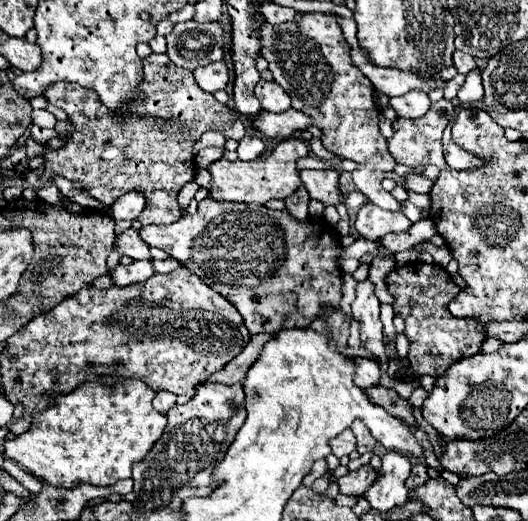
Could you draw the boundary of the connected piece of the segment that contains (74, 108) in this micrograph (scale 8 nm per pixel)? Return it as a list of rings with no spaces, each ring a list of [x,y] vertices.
[[[152,53],[144,61],[146,81],[142,83],[142,105],[126,123],[116,123],[112,113],[100,103],[96,91],[78,83],[54,83],[44,91],[48,103],[60,107],[74,125],[74,133],[66,147],[46,151],[44,165],[38,169],[40,183],[56,175],[68,181],[82,183],[82,189],[102,205],[112,205],[114,199],[128,191],[140,191],[146,197],[148,211],[142,211],[142,225],[174,223],[182,217],[176,201],[180,189],[194,179],[196,165],[192,145],[204,131],[220,131],[226,137],[240,141],[246,133],[240,115],[202,91],[192,71],[176,67],[166,55]]]

